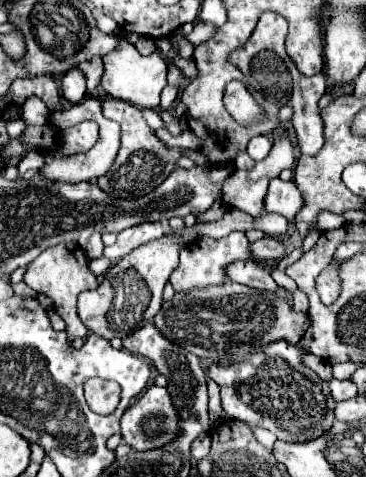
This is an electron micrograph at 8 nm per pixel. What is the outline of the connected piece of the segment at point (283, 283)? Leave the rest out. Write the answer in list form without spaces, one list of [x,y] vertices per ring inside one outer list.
[[[273,266],[273,272],[271,272],[271,276],[273,276],[273,280],[283,288],[283,290],[287,290],[289,294],[293,294],[295,292],[295,288],[297,288],[297,284],[285,274],[285,272],[281,272],[277,266]]]

